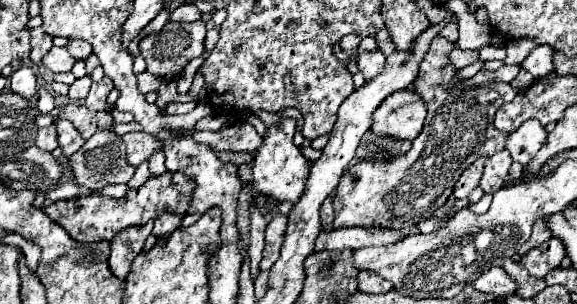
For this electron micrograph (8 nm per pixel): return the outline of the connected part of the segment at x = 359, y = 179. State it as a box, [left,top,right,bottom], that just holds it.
[333,38,505,230]

